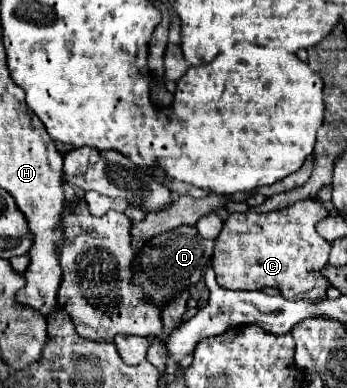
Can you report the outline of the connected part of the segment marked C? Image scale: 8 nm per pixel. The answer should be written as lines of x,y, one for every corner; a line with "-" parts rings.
314,199
298,201
294,207
272,213
230,213
222,233
216,237
214,245
214,271
216,281
224,289
246,289
260,291
264,287
278,287
286,299
324,299
330,283
322,277
322,267
328,263
330,243
316,233
316,223
328,217
328,211

